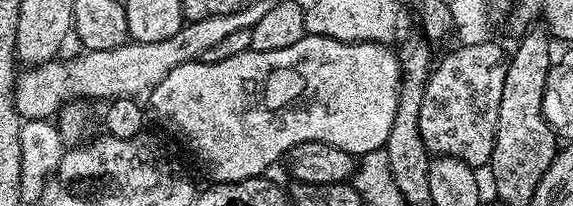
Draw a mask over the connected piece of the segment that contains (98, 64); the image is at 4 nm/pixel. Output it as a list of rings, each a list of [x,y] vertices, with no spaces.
[[[129,41],[126,43],[123,43],[121,47],[118,49],[98,49],[97,51],[86,51],[81,50],[79,52],[80,55],[76,55],[73,57],[73,59],[68,59],[63,63],[63,58],[57,57],[48,63],[37,63],[35,65],[29,66],[27,69],[21,70],[19,74],[17,74],[16,77],[16,108],[18,109],[18,113],[20,114],[21,120],[26,119],[52,119],[53,116],[59,112],[60,108],[64,106],[65,103],[74,100],[74,99],[81,99],[85,97],[87,100],[94,100],[96,99],[104,99],[103,101],[111,101],[113,99],[130,99],[133,97],[140,97],[143,96],[145,93],[151,92],[153,87],[157,87],[161,81],[166,77],[166,73],[170,73],[174,70],[174,65],[164,65],[166,63],[166,59],[168,61],[176,61],[176,59],[180,59],[182,57],[182,62],[184,62],[184,57],[191,57],[193,60],[195,60],[198,57],[198,49],[200,47],[192,47],[192,51],[188,49],[182,49],[182,51],[176,51],[176,41],[174,43],[168,43],[166,41],[154,41],[153,43],[138,43],[135,41]]]

